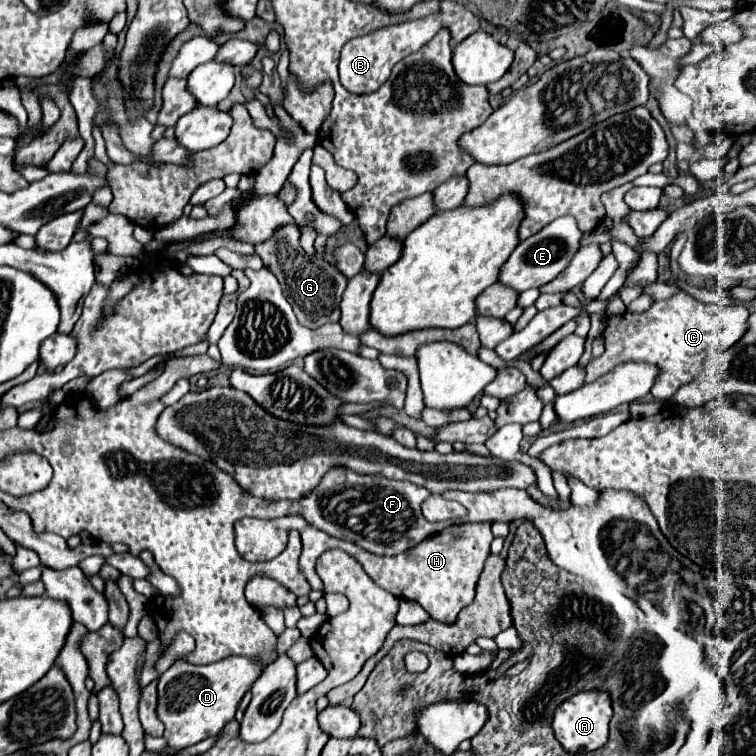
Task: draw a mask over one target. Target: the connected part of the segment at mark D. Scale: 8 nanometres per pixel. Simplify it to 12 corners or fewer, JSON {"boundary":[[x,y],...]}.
{"boundary":[[176,661],[158,681],[172,749],[218,735],[266,665]]}

